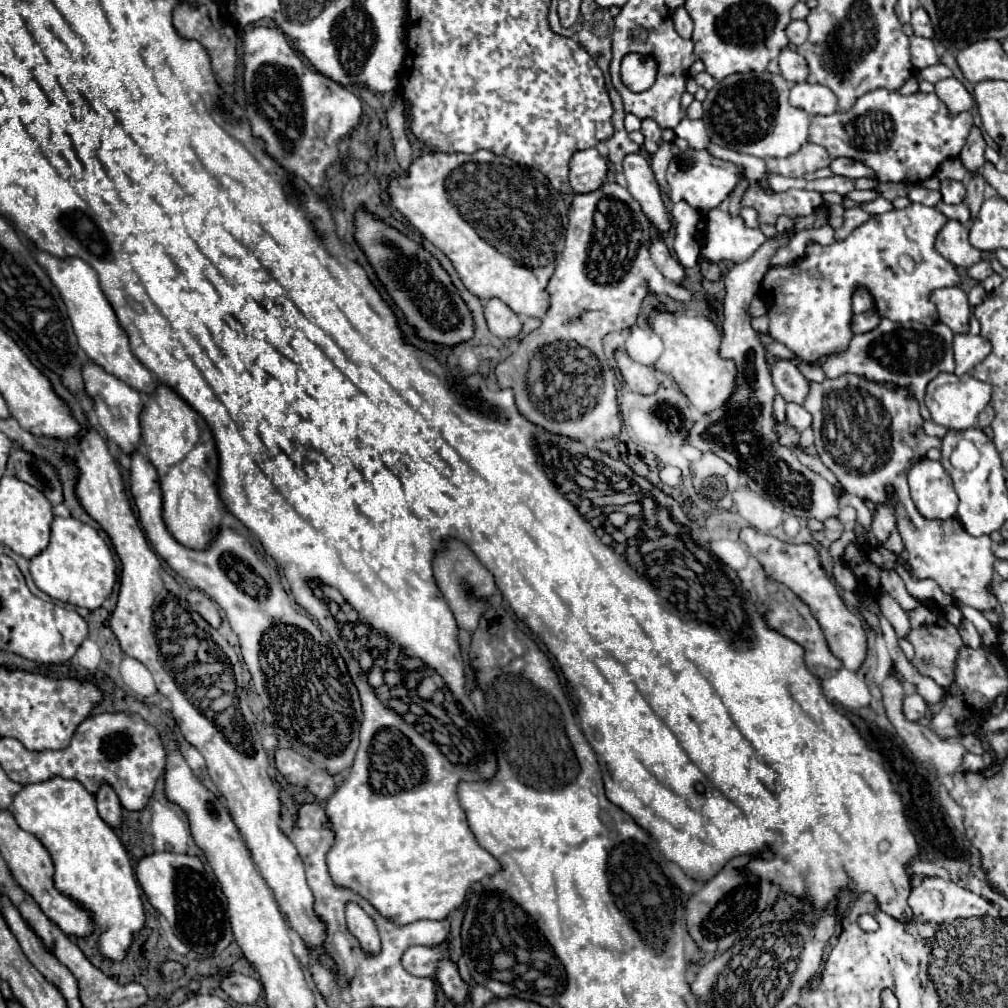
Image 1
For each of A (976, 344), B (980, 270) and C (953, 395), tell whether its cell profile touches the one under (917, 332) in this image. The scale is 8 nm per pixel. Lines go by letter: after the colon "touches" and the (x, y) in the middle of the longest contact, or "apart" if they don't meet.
A: touches (953, 353)
B: apart
C: touches (925, 390)

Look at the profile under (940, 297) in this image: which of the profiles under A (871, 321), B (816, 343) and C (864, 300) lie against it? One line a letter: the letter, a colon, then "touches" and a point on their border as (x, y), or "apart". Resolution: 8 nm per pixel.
A: apart
B: touches (933, 302)
C: apart

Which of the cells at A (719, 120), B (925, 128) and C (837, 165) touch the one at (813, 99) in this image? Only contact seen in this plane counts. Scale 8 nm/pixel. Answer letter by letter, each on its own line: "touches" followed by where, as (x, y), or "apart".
A: touches (795, 106)
B: touches (823, 114)
C: apart

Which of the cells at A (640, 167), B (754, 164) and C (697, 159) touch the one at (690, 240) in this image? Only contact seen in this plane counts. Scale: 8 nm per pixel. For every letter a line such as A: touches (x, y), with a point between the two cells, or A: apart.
A: touches (670, 216)
B: apart
C: touches (690, 206)

